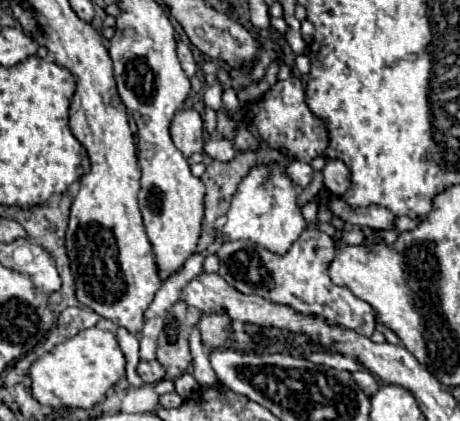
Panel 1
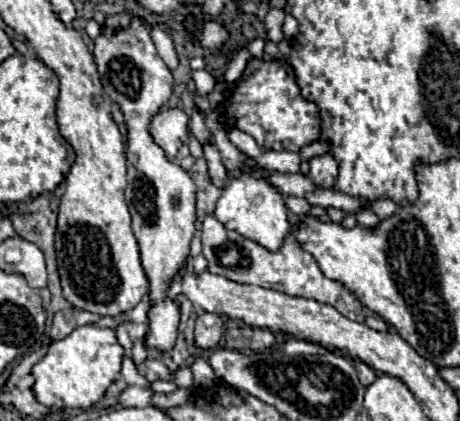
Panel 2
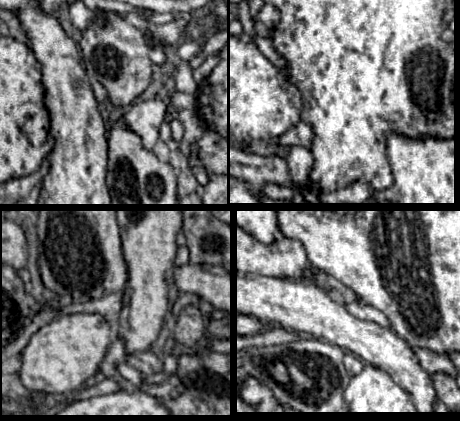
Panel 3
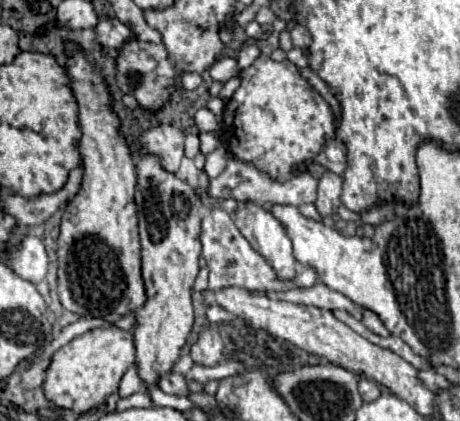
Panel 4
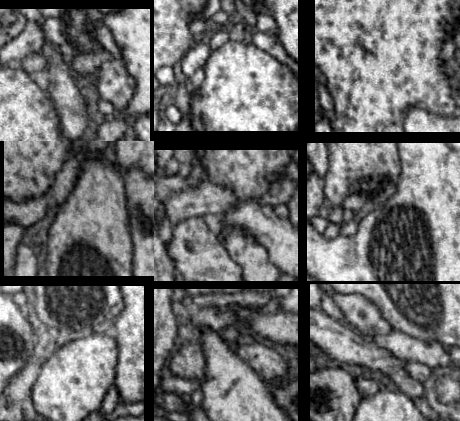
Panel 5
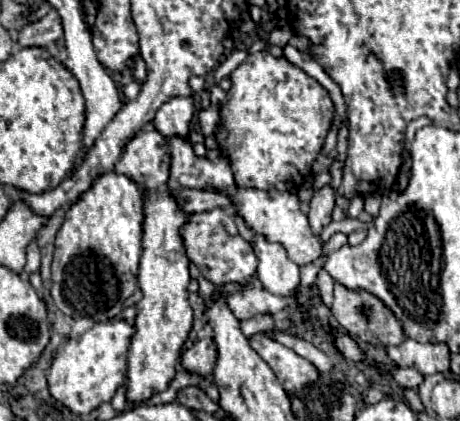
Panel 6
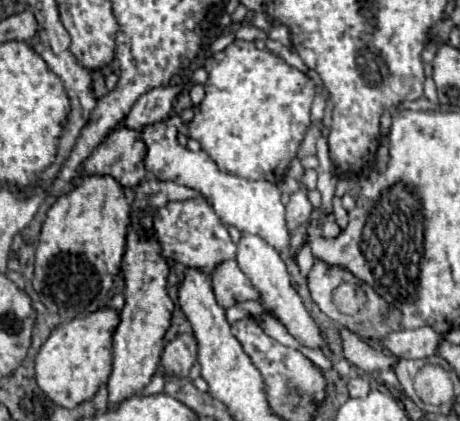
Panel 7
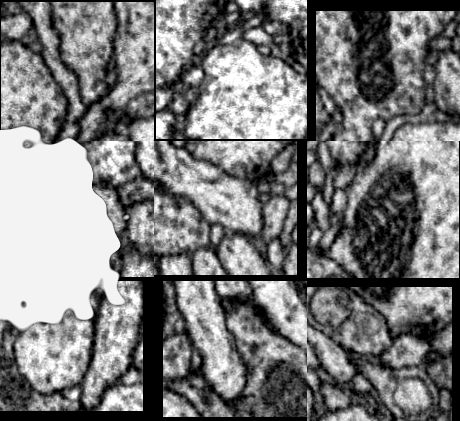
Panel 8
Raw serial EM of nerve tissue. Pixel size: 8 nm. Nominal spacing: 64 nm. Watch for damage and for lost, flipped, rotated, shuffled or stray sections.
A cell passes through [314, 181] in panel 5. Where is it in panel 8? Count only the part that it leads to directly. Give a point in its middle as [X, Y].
[274, 213]

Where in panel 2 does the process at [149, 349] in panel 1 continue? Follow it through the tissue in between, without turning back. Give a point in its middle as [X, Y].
[141, 353]

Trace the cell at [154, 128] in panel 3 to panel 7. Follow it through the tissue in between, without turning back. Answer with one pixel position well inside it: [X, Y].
[122, 155]

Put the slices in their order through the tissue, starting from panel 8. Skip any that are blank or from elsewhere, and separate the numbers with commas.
8, 7, 6, 5, 4, 3, 2, 1

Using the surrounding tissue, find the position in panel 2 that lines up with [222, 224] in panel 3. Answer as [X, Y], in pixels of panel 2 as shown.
[236, 236]

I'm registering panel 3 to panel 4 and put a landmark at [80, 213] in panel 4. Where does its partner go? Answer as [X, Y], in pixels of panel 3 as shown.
[52, 196]

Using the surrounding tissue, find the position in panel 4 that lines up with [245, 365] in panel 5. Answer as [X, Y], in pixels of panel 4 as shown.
[260, 359]

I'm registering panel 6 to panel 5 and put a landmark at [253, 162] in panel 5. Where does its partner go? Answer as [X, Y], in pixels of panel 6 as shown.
[280, 156]

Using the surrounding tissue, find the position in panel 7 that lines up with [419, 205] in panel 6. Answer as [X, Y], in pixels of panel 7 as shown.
[401, 192]

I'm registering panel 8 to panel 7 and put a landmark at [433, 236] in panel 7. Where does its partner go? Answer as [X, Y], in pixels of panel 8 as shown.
[424, 239]

